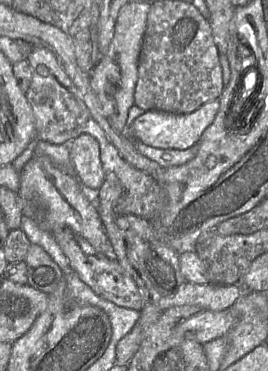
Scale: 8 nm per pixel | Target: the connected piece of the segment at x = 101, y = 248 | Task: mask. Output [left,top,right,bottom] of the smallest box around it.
[18,156,115,258]

